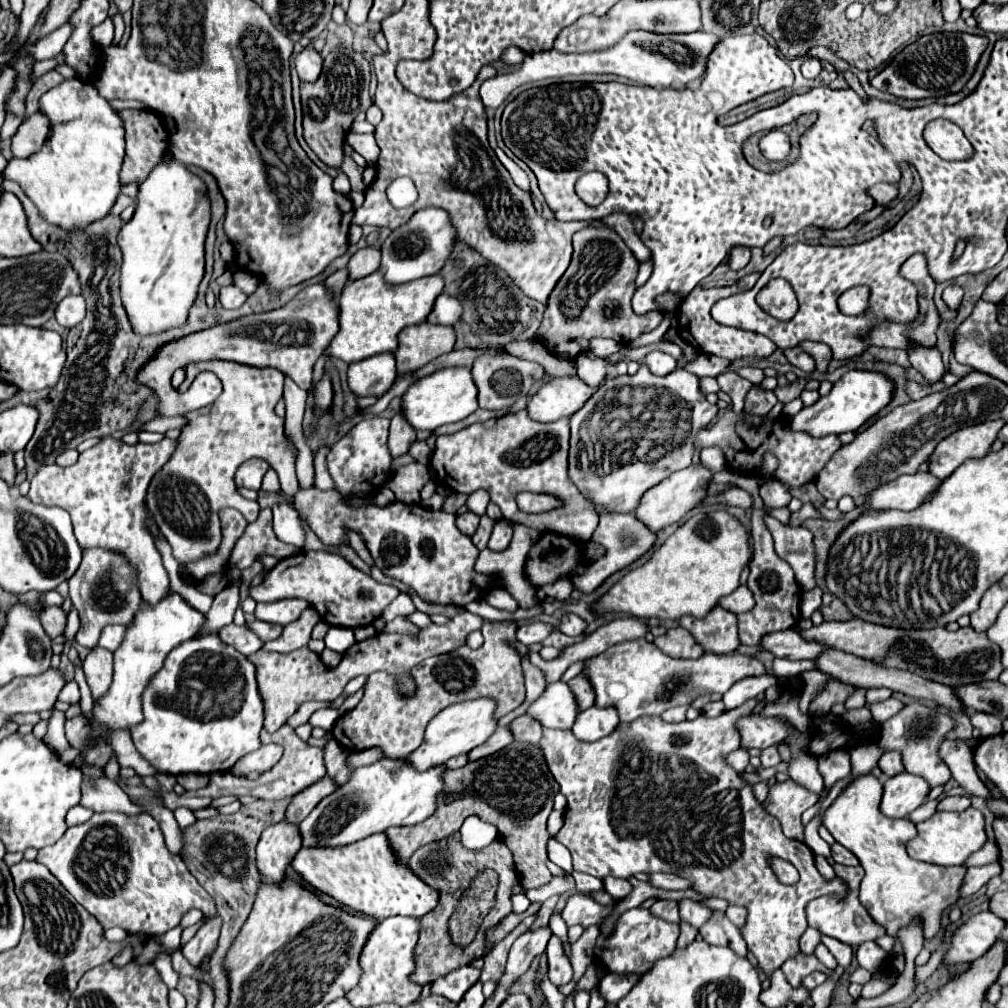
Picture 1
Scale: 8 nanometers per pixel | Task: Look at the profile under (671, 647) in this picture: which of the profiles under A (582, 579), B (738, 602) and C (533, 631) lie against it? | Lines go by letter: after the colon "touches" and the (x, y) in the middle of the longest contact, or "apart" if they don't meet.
A: apart
B: apart
C: apart

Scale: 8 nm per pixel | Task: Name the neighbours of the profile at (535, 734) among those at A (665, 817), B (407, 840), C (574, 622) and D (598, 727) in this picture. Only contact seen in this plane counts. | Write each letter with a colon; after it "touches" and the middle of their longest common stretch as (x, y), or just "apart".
A: touches (541, 736)
B: touches (526, 742)
C: apart
D: apart

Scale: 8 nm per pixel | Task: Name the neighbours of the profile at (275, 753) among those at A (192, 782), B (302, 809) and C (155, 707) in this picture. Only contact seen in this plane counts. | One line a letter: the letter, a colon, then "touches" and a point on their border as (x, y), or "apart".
A: apart
B: apart
C: touches (244, 755)

